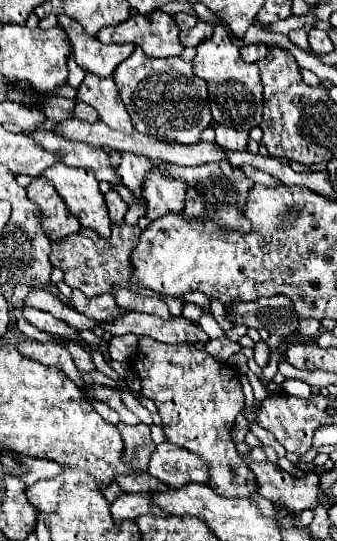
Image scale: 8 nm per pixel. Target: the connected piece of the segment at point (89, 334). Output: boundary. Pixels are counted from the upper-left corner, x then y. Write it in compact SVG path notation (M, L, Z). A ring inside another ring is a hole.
M78 330L79 335L85 340L87 343L95 344L95 346L99 346L101 350L103 350L103 358L107 360L107 362L111 362L111 354L109 354L109 346L107 346L107 342L103 340L103 338L99 338L99 336L95 336L95 334L91 330Z

